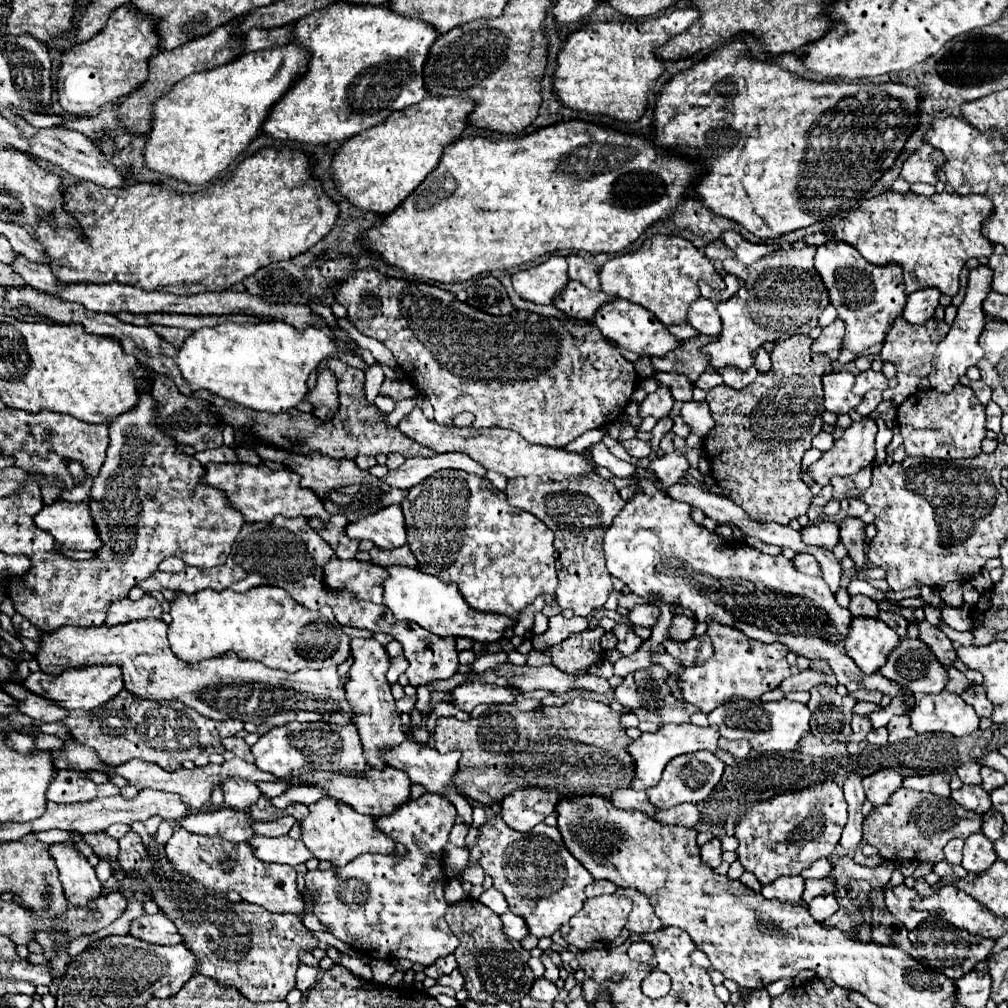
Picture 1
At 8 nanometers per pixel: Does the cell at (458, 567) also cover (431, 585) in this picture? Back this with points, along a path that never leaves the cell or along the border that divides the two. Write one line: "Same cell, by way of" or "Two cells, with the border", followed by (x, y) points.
Two cells, with the border (416, 567), (417, 570), (425, 574), (437, 576), (437, 578), (441, 578), (446, 583), (456, 584), (469, 608), (473, 608), (477, 612), (489, 613)

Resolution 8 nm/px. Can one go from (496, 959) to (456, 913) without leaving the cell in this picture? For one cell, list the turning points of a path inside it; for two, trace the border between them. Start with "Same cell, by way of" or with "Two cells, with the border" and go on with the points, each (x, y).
Same cell, by way of (486, 962), (462, 934)

